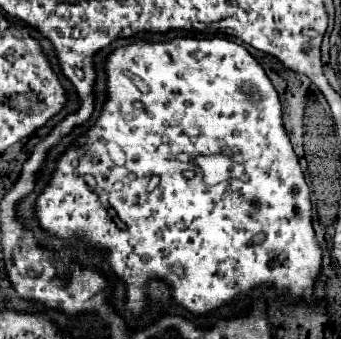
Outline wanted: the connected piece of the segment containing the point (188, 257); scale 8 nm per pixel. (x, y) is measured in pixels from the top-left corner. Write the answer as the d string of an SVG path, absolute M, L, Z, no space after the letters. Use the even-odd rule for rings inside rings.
M213 37L213 39L173 39L173 41L167 41L167 43L143 43L143 41L137 41L137 43L131 43L131 45L125 45L125 47L119 47L115 49L109 59L107 59L107 81L109 83L129 83L129 101L123 103L123 107L119 109L119 103L115 101L107 101L101 117L99 117L99 125L95 127L99 133L99 139L103 141L109 141L109 143L117 143L125 155L127 155L127 169L137 173L137 177L153 177L153 175L159 175L161 177L161 183L155 191L147 193L147 215L137 215L139 217L139 225L127 225L123 219L115 219L115 211L113 209L107 209L107 205L103 205L95 191L87 185L87 183L81 183L81 173L77 173L77 165L71 163L71 157L76 157L77 153L73 155L67 155L64 153L61 156L61 161L57 163L57 171L51 179L51 183L45 187L45 191L39 195L37 199L37 217L39 217L39 223L41 227L51 233L51 235L57 235L61 239L71 239L71 237L79 237L87 243L91 243L93 247L105 247L109 251L109 263L113 267L113 271L127 283L127 307L131 309L131 313L135 317L139 317L143 313L143 309L147 307L147 301L145 301L145 293L143 293L143 285L149 277L161 277L165 279L167 283L171 283L173 287L173 299L183 305L185 309L189 309L191 313L195 315L207 315L209 311L225 305L227 301L231 301L235 295L239 293L245 293L245 291L251 291L253 287L257 287L259 283L265 283L265 281L273 281L275 287L279 291L283 289L289 289L297 299L305 297L307 303L313 303L313 283L317 281L319 277L319 271L321 271L321 247L315 239L315 231L313 231L313 223L311 223L311 201L309 201L309 187L307 187L307 181L303 177L303 171L299 167L299 159L291 147L291 141L289 141L289 135L283 127L283 121L281 121L281 103L279 103L279 95L275 91L275 87L271 85L269 77L265 75L263 67L249 55L249 51L243 47L243 45L237 45L233 41L227 41L227 39L221 39L221 37ZM123 73L131 73L135 77L139 77L141 81L147 83L147 91L141 91L133 79L125 79ZM177 153L187 153L191 159L199 155L217 155L217 153L223 153L227 157L231 157L233 163L241 163L245 167L245 175L247 175L247 181L241 181L241 179L229 179L229 181L223 181L215 187L207 187L203 183L203 177L201 175L193 175L193 177L185 177L179 173L177 169Z

